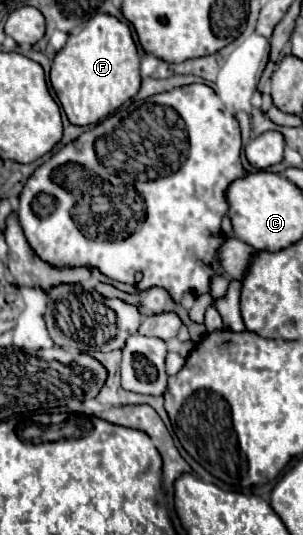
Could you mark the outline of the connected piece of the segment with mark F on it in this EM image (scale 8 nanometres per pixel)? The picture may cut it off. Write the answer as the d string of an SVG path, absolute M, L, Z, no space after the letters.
M91 16L79 34L71 34L67 44L57 52L51 64L51 86L57 92L59 104L75 126L95 124L139 90L139 54L131 30L115 16Z

